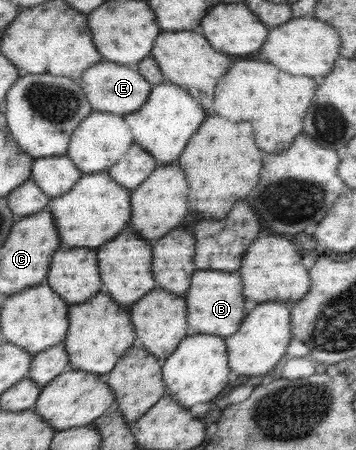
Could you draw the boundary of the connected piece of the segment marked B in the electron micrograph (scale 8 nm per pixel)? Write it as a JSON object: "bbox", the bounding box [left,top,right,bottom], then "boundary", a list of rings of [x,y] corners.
{"bbox":[183,271,248,339],"boundary":[[[195,271],[191,277],[189,290],[183,297],[187,305],[188,336],[211,335],[225,339],[239,330],[248,314],[245,310],[243,281],[237,272]]]}

